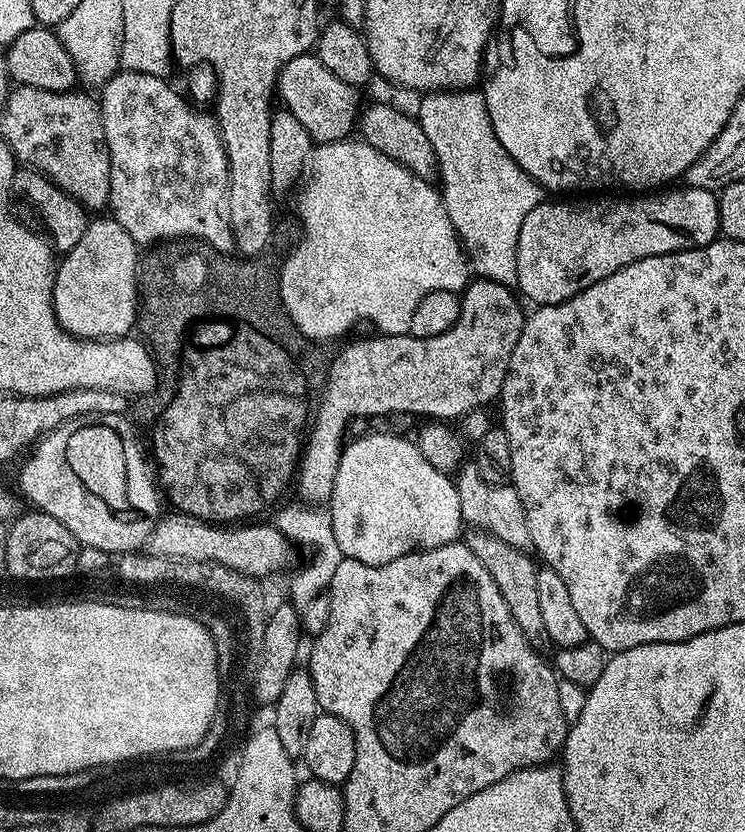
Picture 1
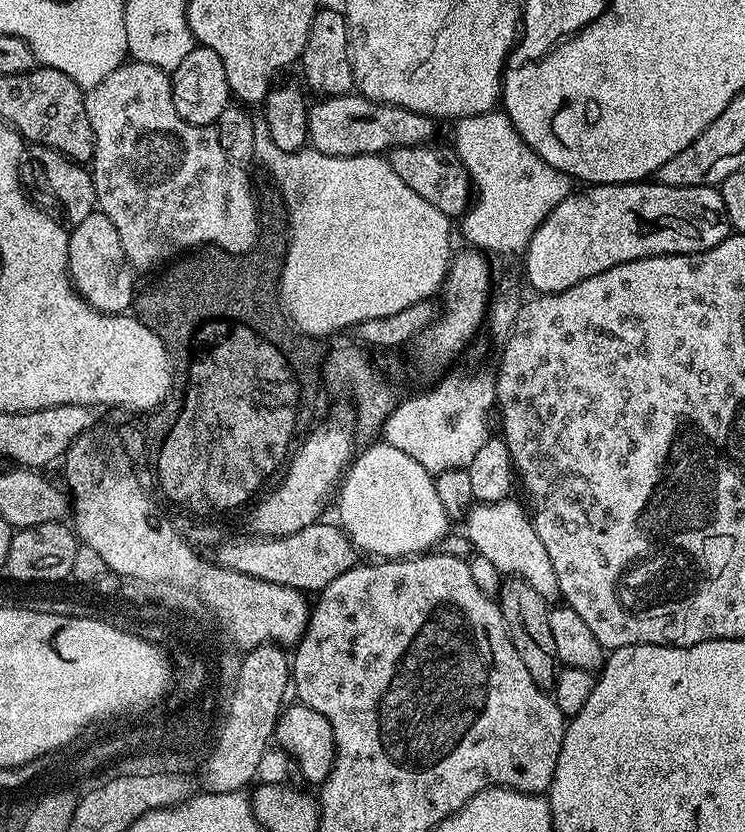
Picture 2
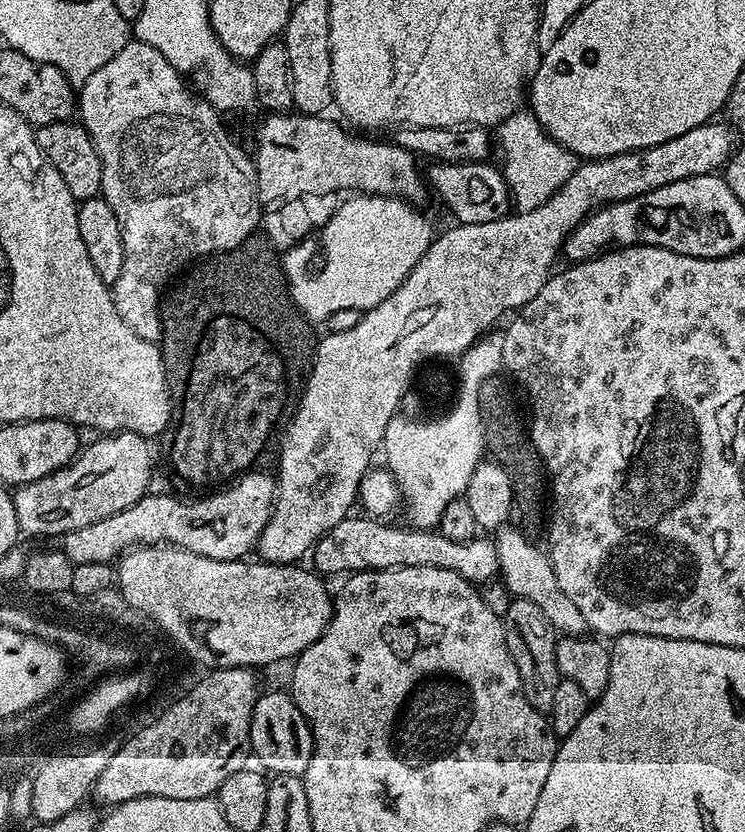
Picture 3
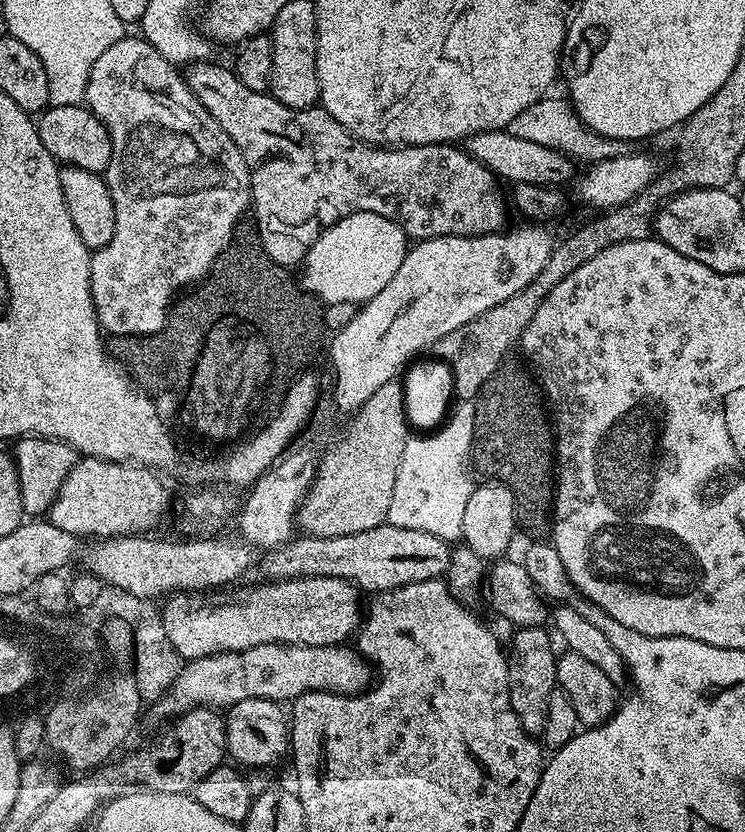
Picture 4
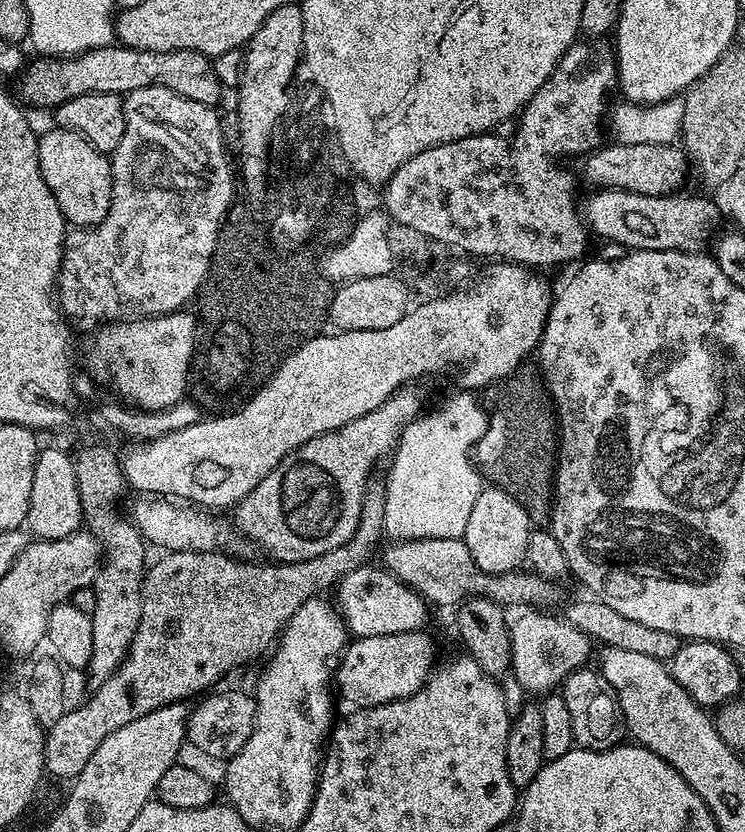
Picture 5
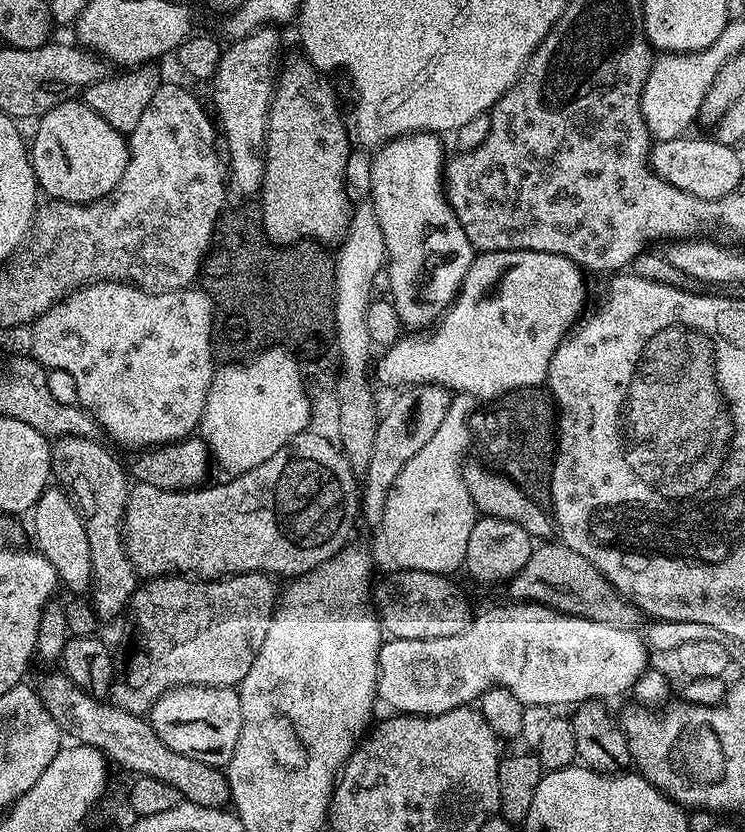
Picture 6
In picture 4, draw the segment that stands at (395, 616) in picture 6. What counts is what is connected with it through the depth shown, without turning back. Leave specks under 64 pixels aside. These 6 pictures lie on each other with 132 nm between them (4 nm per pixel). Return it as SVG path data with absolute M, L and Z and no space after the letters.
M302 577L269 579L265 583L244 588L237 596L232 596L213 608L204 594L176 592L169 595L163 601L162 623L165 634L181 661L202 659L214 652L241 652L263 644L344 644L347 636L351 637L361 627L361 593L348 580Z

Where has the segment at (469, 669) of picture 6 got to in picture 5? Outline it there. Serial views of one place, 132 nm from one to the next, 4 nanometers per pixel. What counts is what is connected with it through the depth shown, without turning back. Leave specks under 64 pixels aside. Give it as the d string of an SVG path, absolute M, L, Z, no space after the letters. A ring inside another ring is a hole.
M528 610L517 620L513 619L510 624L510 635L512 638L512 666L511 675L516 675L516 680L524 688L529 688L532 692L547 693L555 686L563 685L564 679L575 672L578 668L583 668L589 663L588 655L594 652L594 644L590 637L582 630L575 628L567 620L559 615L547 616L544 610ZM427 631L403 632L402 634L378 634L377 636L362 636L353 639L338 657L334 668L334 688L352 710L362 708L377 708L379 704L389 704L412 696L424 683L430 679L436 660L436 648L427 636Z

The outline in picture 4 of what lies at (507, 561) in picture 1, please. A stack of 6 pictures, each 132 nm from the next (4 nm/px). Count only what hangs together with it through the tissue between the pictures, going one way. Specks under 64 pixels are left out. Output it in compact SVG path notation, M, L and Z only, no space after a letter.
M544 626L516 628L512 636L512 648L507 653L508 681L510 682L510 706L518 714L518 722L530 736L539 737L546 726L546 706L550 694L557 688L556 661L557 653L552 653L552 640L548 637L549 629Z

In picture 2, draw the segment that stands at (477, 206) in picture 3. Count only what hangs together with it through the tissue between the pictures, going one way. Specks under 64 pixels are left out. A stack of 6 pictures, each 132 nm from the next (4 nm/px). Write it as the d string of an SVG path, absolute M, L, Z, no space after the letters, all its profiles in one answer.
M440 142L398 146L387 153L386 159L394 174L398 174L398 178L402 178L402 182L406 182L414 194L426 198L426 202L442 210L442 214L460 218L468 211L468 205L474 199L474 185L466 166L458 158L455 147L447 147L443 148Z

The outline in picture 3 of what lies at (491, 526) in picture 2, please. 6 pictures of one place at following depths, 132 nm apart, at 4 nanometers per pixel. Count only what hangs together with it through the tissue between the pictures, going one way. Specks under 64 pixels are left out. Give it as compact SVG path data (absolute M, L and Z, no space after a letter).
M505 526L495 533L494 543L498 554L499 579L504 579L508 587L508 596L529 600L542 610L546 622L550 622L553 632L560 636L583 636L589 631L586 618L578 611L578 606L566 598L562 586L558 586L558 578L554 578L552 562L543 551L535 548L533 541L525 536L516 526Z

